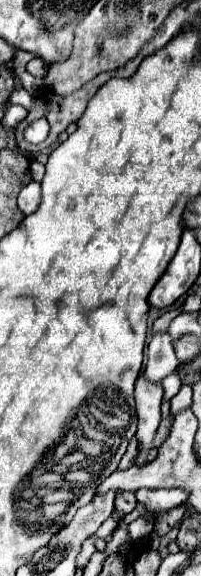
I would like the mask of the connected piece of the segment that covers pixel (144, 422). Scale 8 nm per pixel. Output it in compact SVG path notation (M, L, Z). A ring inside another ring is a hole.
M142 373L136 381L136 415L138 415L138 431L136 437L140 441L140 455L136 459L136 465L144 465L144 459L152 447L152 439L156 435L158 423L160 423L160 405L162 405L162 383L152 383Z

